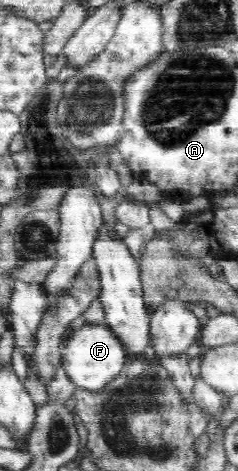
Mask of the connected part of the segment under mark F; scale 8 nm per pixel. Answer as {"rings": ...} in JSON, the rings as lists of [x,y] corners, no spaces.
{"rings":[[[85,324],[81,329],[76,329],[69,337],[69,342],[62,353],[63,368],[67,376],[77,388],[86,389],[89,392],[102,390],[115,377],[123,372],[129,356],[125,346],[117,338],[116,333],[107,325]]]}

